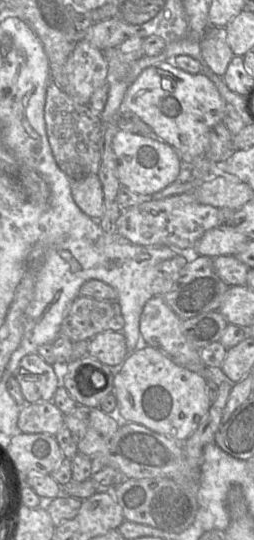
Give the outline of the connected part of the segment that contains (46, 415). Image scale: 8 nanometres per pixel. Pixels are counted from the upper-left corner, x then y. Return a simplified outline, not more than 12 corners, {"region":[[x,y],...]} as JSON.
{"region":[[53,402],[25,404],[17,428],[51,436],[65,415]]}

